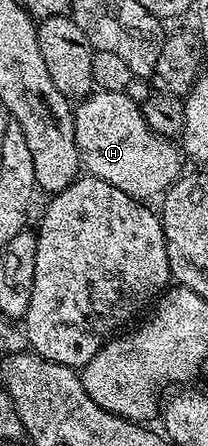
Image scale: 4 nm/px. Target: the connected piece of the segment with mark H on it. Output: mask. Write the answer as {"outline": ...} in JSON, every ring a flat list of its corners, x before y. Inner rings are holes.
{"outline":[[93,90,92,94,79,100,75,108,76,143,83,170,89,176,122,189,122,193,132,195,141,201,151,200,151,195,159,196,172,186,181,174,182,151,171,138,161,137,148,127,141,111,141,104,131,99,131,94,122,91]]}

